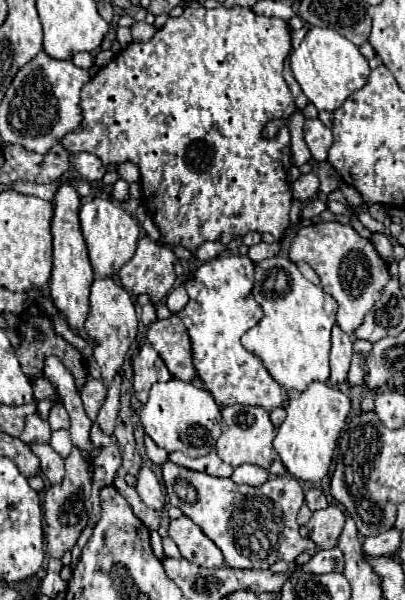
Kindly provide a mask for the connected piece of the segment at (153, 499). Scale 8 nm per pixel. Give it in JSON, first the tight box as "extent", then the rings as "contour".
{"extent":[135,467,167,511],"contour":[[[141,467],[135,489],[137,489],[141,501],[143,501],[147,507],[151,507],[151,509],[155,509],[155,511],[161,511],[161,509],[165,507],[165,503],[167,503],[167,501],[165,501],[165,495],[163,495],[163,491],[161,491],[161,485],[159,485],[155,473],[153,473],[149,467]]]}

